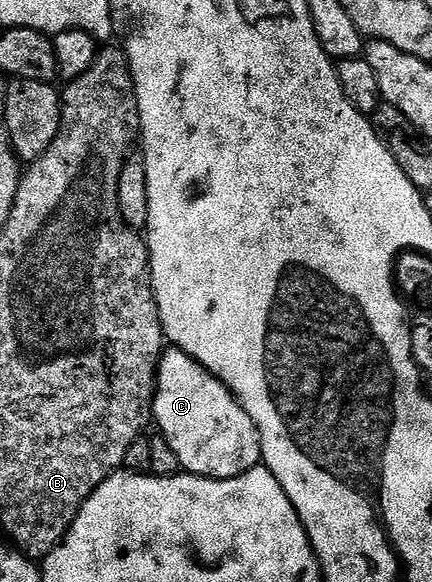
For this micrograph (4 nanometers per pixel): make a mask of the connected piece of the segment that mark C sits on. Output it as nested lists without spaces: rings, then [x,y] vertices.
[[[169,348],[162,353],[157,365],[157,393],[153,396],[152,417],[159,429],[160,437],[175,448],[182,471],[198,474],[201,478],[234,478],[251,468],[262,465],[261,437],[247,412],[237,402],[237,397],[225,387],[203,364],[199,364],[190,354]]]

